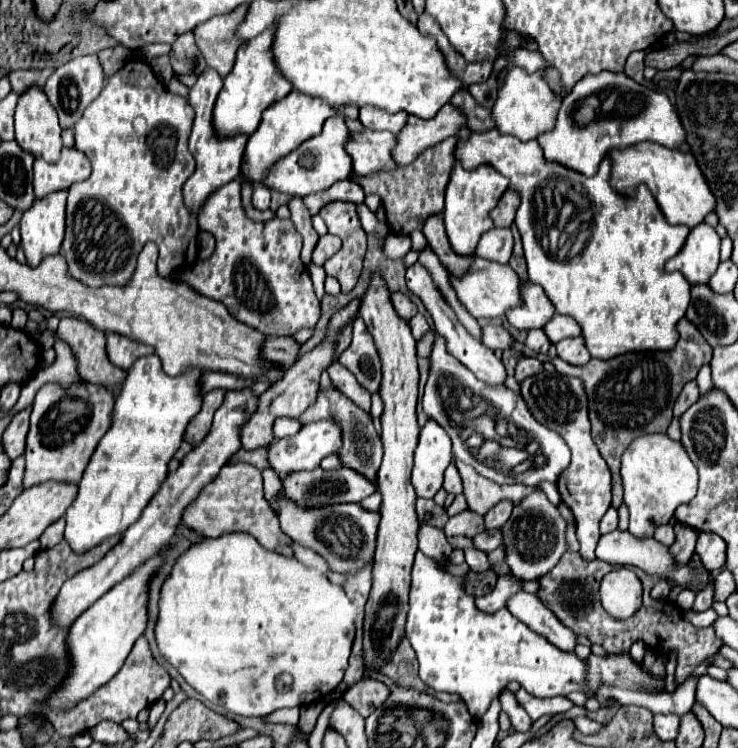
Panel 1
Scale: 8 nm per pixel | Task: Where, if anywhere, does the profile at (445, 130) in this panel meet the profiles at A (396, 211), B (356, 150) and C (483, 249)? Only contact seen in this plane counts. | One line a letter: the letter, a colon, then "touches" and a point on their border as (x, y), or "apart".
A: touches (426, 149)
B: touches (392, 152)
C: apart

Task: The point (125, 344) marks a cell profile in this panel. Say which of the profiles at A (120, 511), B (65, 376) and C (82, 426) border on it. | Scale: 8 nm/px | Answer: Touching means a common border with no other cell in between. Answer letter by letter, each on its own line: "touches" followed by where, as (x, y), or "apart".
A: touches (140, 357)
B: apart
C: apart

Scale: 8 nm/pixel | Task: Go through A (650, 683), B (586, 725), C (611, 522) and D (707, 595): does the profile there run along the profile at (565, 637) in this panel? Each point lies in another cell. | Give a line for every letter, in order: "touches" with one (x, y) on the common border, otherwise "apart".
A: touches (536, 631)
B: apart
C: apart
D: apart

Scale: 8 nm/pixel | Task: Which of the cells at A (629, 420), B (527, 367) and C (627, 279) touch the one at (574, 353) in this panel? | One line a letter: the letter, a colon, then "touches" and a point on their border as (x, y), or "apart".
A: touches (572, 363)
B: apart
C: touches (586, 346)

